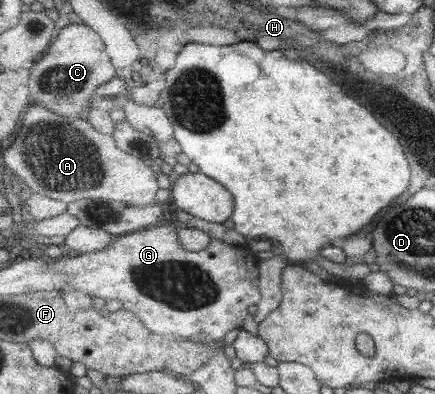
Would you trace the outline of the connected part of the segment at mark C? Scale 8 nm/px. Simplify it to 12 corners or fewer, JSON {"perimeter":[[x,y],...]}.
{"perimeter":[[83,23],[57,33],[33,64],[36,105],[87,118],[117,75],[103,38]]}

